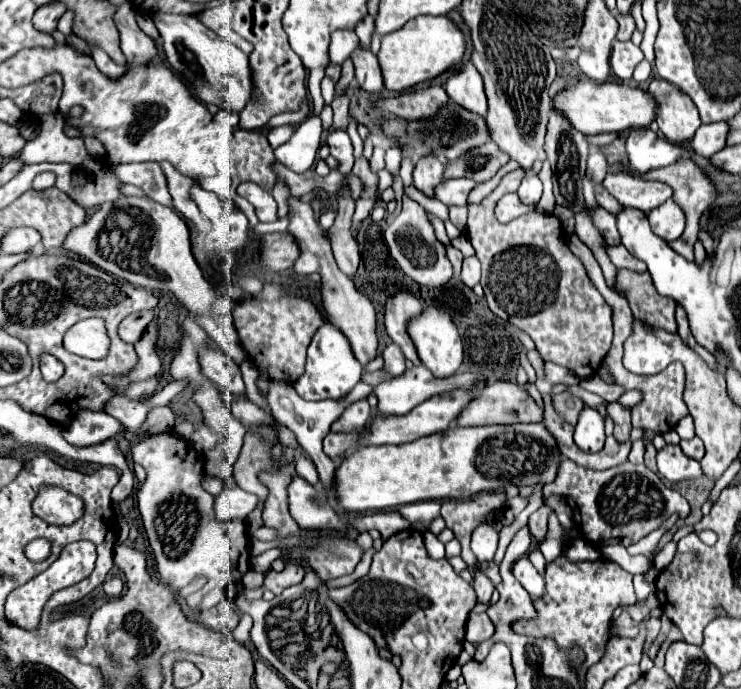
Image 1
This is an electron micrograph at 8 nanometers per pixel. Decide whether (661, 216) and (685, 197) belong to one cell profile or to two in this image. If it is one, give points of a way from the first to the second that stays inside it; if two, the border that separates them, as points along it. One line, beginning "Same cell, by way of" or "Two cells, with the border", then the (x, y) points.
Two cells, with the border (669, 243), (673, 240), (678, 240), (686, 228), (685, 212), (672, 199)

